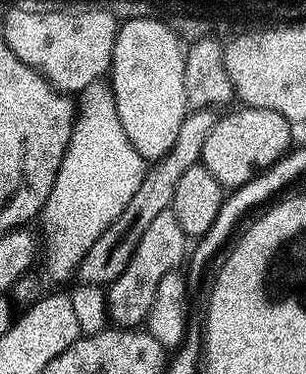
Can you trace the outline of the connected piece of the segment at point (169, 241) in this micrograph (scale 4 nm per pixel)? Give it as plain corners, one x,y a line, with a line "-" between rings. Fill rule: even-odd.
171,209
160,211
148,231
140,238
140,245
132,255
128,267
105,290
106,311
109,320
115,326
123,329
133,329
141,326
150,313
152,299
156,299
156,287
160,287
160,279
166,273
173,273
179,268
178,264
185,262
188,257
188,238
180,227
176,215

